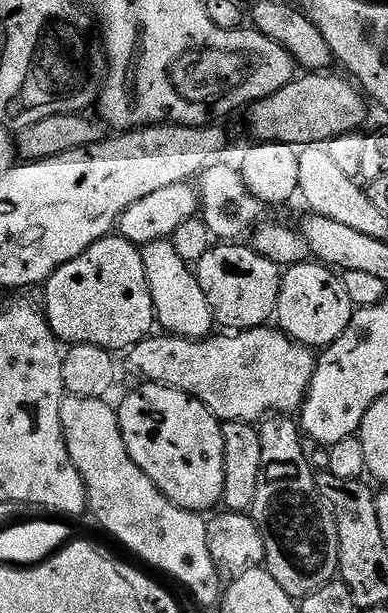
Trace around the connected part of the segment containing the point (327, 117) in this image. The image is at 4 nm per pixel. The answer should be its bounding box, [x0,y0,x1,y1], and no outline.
[249,75,366,147]

